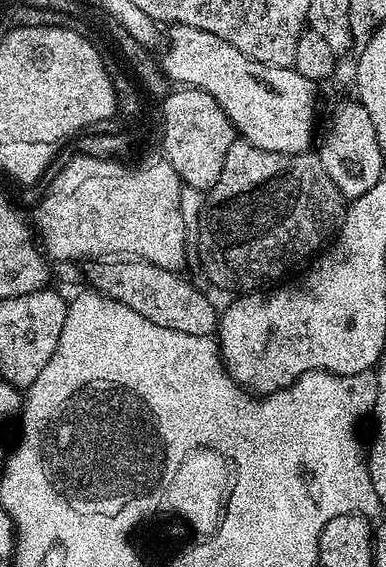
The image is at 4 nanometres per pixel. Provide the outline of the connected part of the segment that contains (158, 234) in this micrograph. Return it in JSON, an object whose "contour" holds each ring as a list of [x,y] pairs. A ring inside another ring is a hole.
{"contour":[[[77,156],[54,179],[45,187],[45,194],[40,200],[38,206],[33,211],[33,221],[36,223],[36,234],[40,239],[41,245],[44,247],[45,253],[49,255],[53,261],[72,261],[79,260],[106,260],[111,256],[117,256],[122,260],[137,260],[139,262],[147,262],[148,264],[156,264],[165,270],[181,271],[182,266],[182,233],[186,230],[186,218],[182,215],[182,190],[184,191],[184,183],[178,177],[176,168],[172,168],[172,164],[165,156],[157,156],[151,162],[138,162],[135,166],[125,166],[126,162],[115,160],[113,158],[89,158],[87,156]]]}

